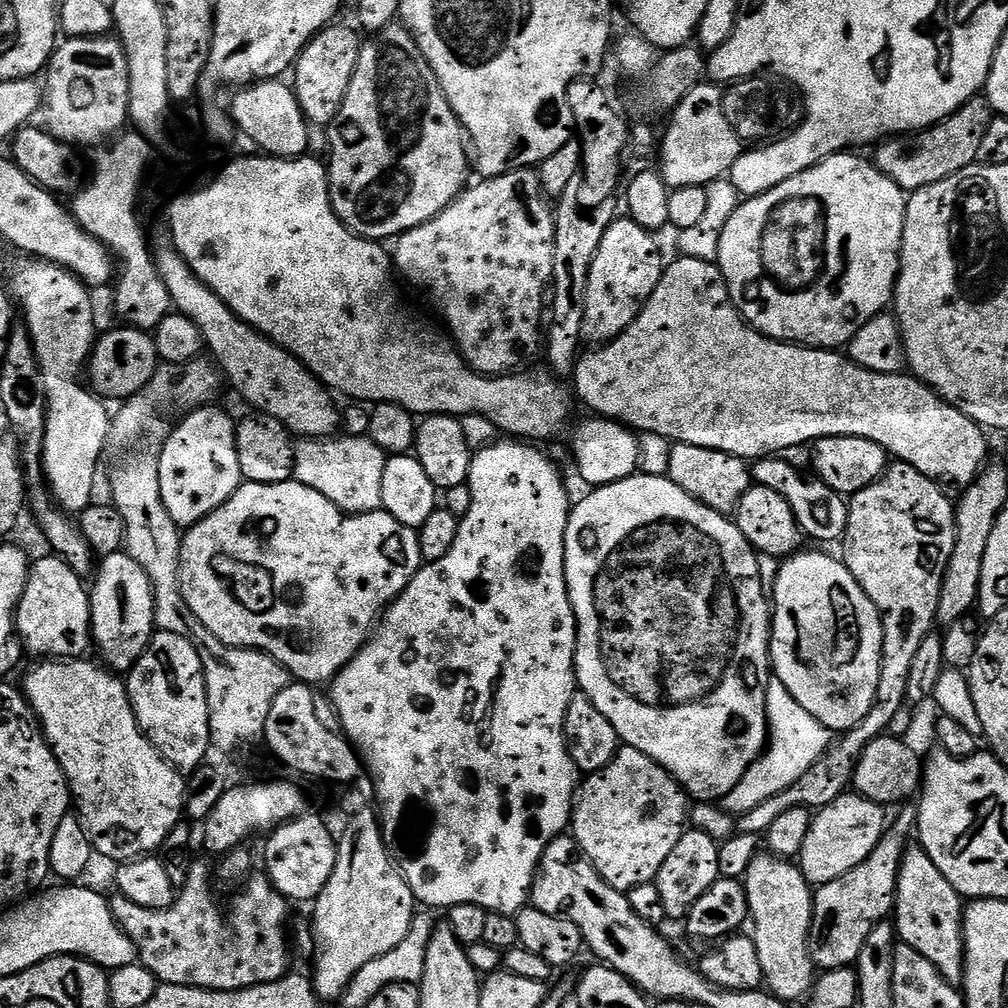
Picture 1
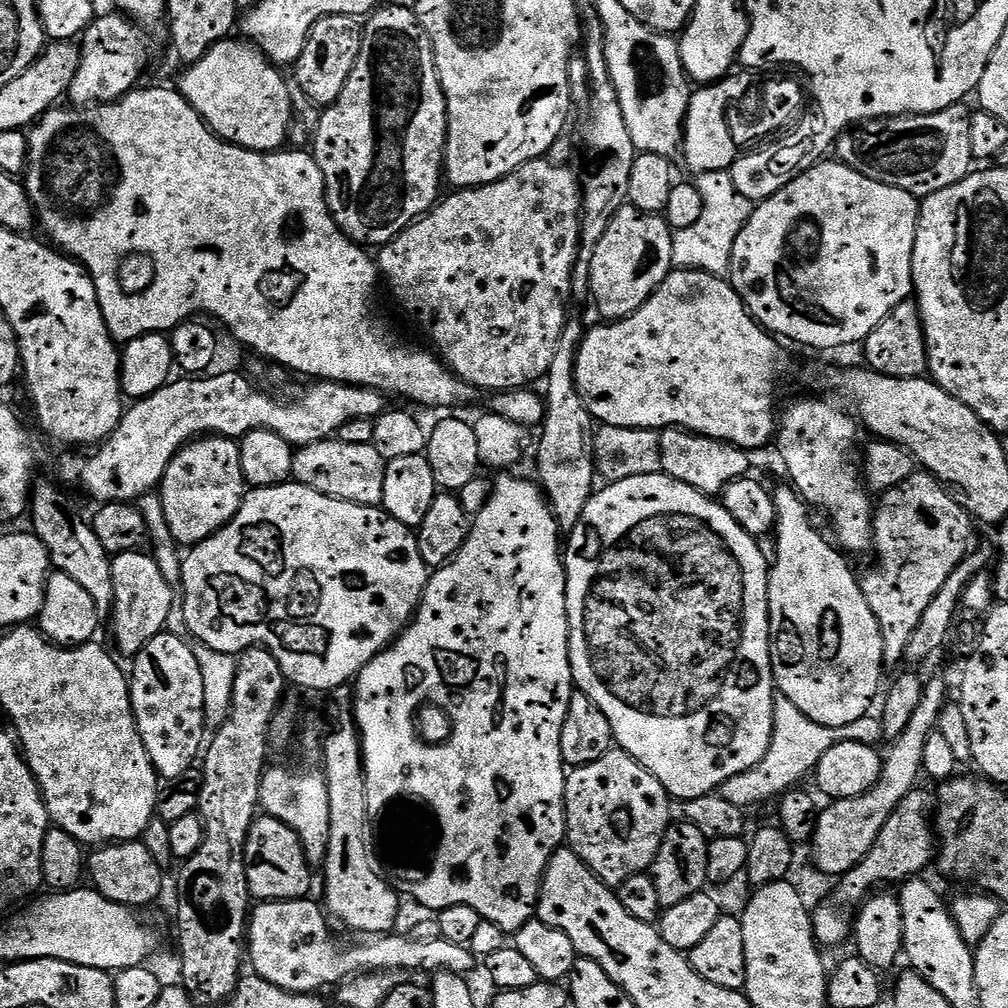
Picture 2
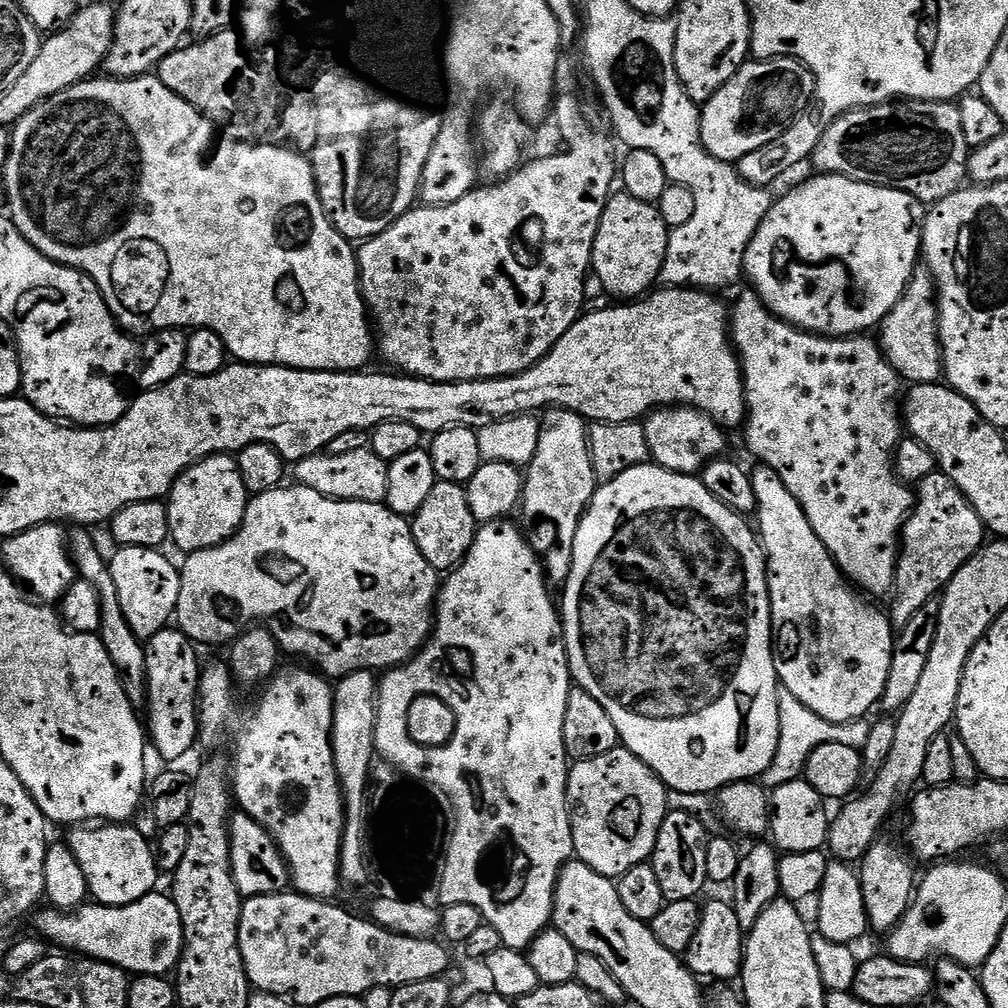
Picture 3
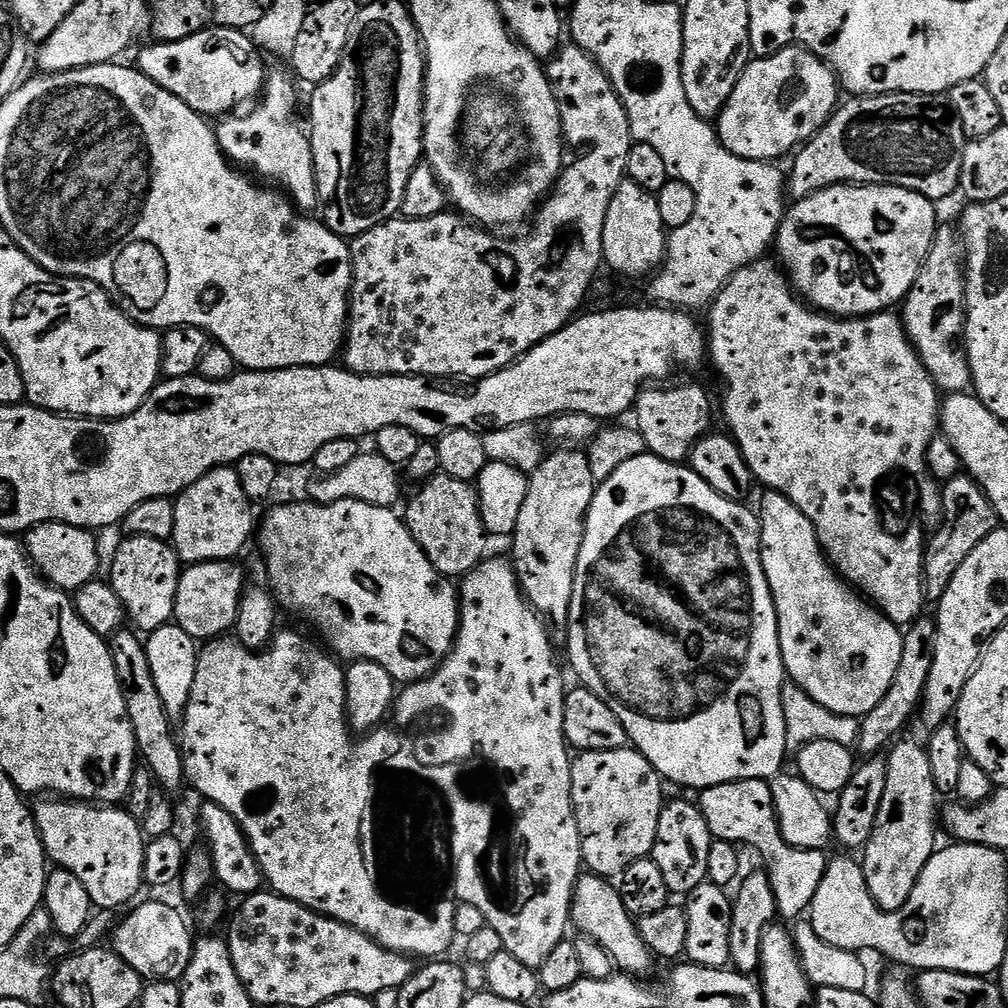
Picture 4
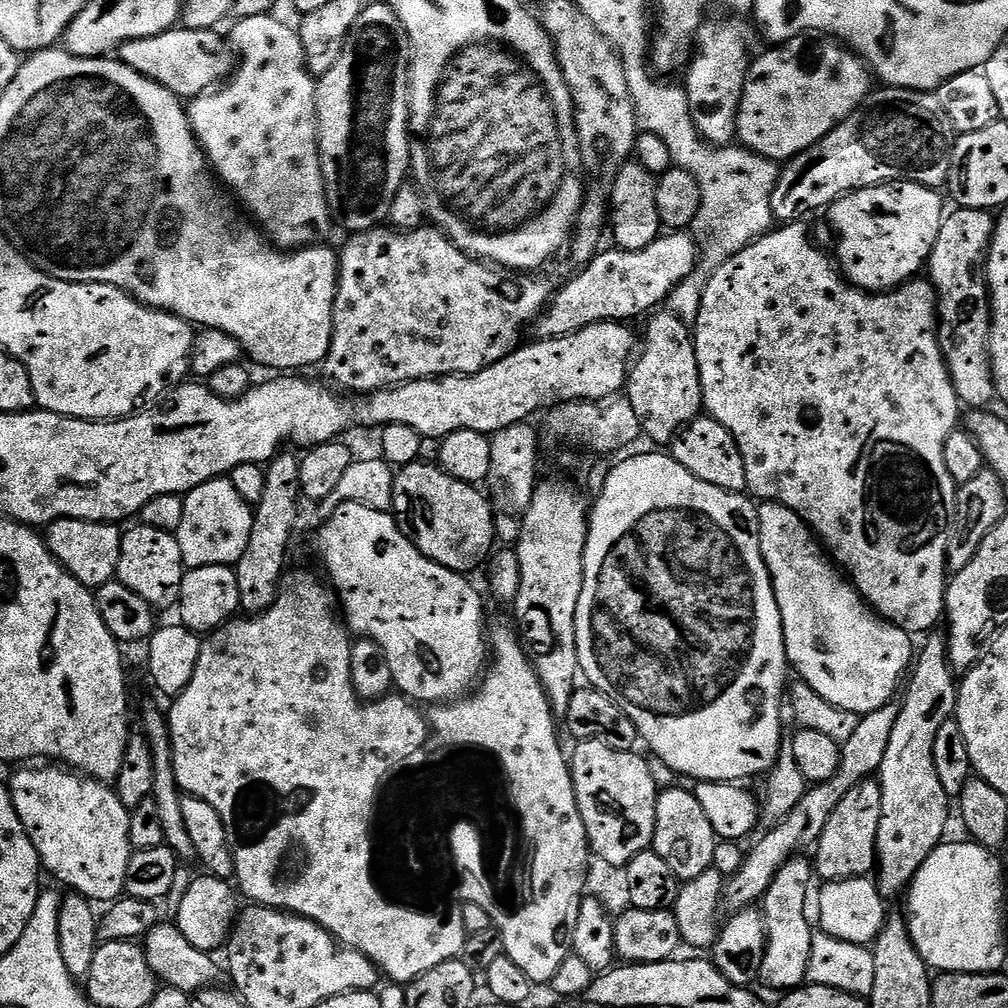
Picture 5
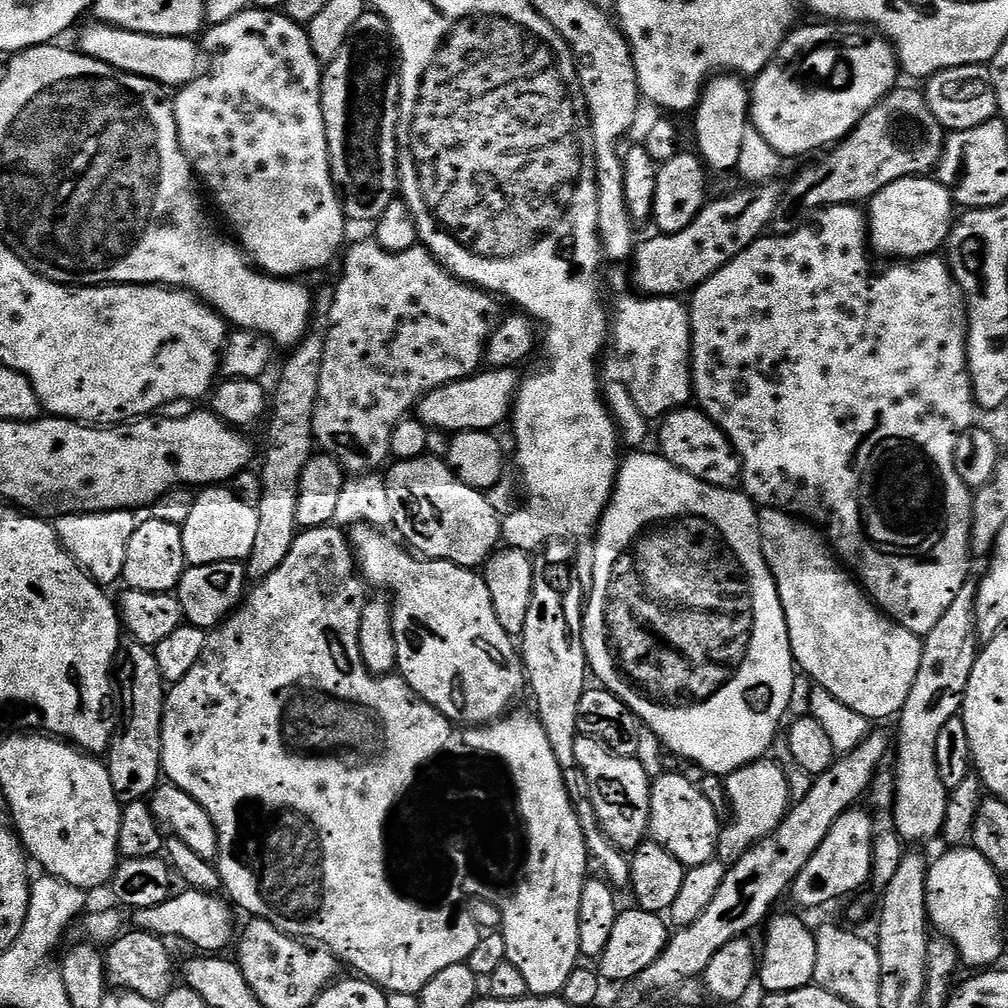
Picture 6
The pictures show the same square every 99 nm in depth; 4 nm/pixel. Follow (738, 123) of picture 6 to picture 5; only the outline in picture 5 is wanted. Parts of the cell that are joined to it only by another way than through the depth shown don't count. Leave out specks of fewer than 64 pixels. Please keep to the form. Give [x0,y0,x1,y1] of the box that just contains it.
[682,18,748,146]

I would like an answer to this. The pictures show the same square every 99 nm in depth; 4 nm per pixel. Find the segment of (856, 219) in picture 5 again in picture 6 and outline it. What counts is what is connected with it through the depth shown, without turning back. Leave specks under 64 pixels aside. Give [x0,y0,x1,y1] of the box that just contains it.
[866,176,954,261]

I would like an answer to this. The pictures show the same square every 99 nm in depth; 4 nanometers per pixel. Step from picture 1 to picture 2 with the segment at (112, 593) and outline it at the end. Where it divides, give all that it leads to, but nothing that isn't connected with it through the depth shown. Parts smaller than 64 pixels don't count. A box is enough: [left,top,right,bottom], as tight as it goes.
[110,550,174,658]

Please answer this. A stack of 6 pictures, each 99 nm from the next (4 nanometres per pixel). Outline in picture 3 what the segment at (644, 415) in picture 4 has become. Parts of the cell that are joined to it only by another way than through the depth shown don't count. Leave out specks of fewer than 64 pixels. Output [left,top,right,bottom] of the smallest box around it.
[643,406,728,476]

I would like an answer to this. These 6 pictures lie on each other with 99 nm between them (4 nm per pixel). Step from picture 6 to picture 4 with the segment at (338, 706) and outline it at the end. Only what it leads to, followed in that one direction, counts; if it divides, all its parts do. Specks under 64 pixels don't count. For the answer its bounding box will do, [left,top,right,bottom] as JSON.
[178,630,457,957]

